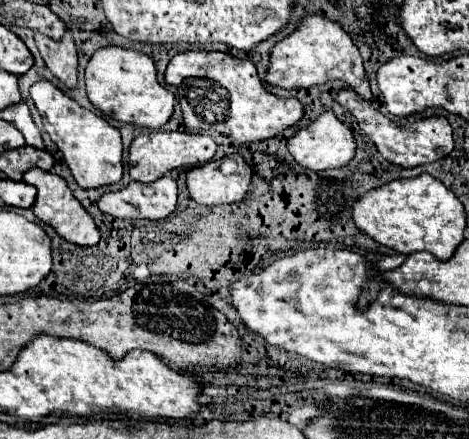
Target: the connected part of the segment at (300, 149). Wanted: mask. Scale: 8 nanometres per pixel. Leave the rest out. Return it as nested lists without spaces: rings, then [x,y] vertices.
[[[332,110],[320,114],[308,128],[296,132],[294,138],[288,140],[288,150],[292,154],[292,158],[304,166],[306,170],[312,172],[322,172],[322,170],[330,170],[330,168],[344,168],[356,152],[356,140],[352,136],[352,130],[342,124]]]

